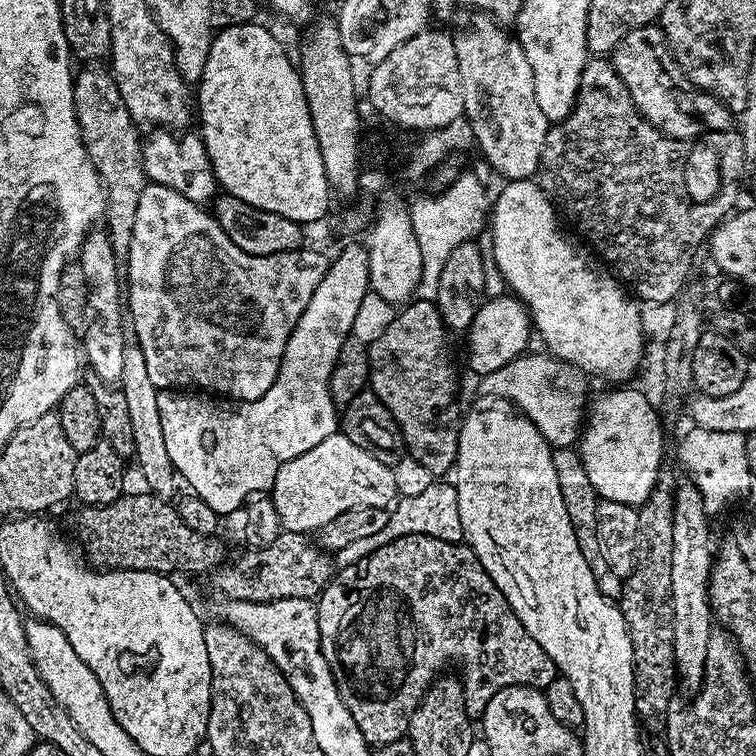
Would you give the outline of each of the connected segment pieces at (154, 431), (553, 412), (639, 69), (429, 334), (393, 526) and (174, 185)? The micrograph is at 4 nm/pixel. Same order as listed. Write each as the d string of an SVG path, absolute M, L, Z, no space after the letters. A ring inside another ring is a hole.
M130 332L125 335L122 355L124 355L124 365L122 365L122 378L118 381L118 386L127 401L129 417L131 417L135 446L134 460L138 462L140 472L148 483L145 484L147 491L165 498L175 497L178 478L170 462L169 448L162 433L160 401L157 398L159 389L154 386L150 374L147 373L146 358L143 357L142 350L136 343L135 333Z
M529 351L514 362L502 366L502 370L494 370L494 374L479 377L480 392L484 396L501 396L504 400L513 400L517 404L513 405L527 420L534 421L553 449L571 448L577 443L582 431L582 417L586 412L585 377L547 351L539 351Z
M659 23L644 24L641 28L630 30L616 43L610 59L618 78L622 78L624 88L630 90L630 98L636 108L663 135L672 140L692 142L703 137L706 132L733 131L734 114L727 104L701 88L680 88L682 73L672 51L668 49L668 39Z
M416 298L395 313L377 341L367 345L370 390L394 414L407 455L426 466L433 478L447 477L455 469L462 423L448 336L435 303Z
M433 482L430 486L426 486L426 491L423 494L403 497L391 509L390 519L386 522L386 526L378 531L378 534L350 542L345 549L335 553L335 563L340 566L356 564L362 557L369 556L371 552L378 550L378 546L386 546L386 542L411 532L424 532L430 538L442 538L446 542L454 542L455 544L464 540L462 518L458 514L458 494L456 493L455 483Z
M152 130L149 132L152 133L149 136L147 134L146 139L143 141L143 160L147 179L153 184L170 186L170 190L178 190L178 194L190 198L190 202L201 206L207 205L207 200L209 199L209 203L217 195L218 185L203 140L196 134L184 136L188 134L177 134L172 130Z

